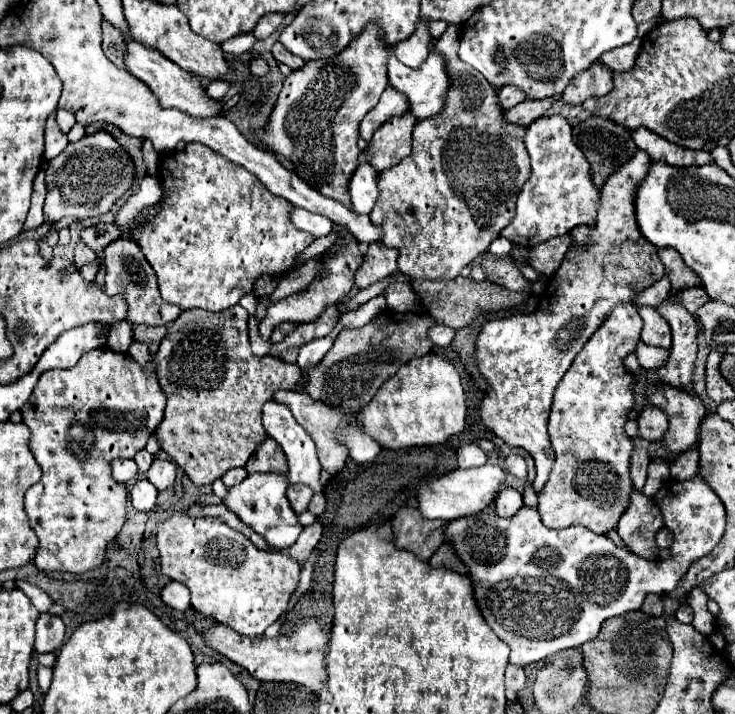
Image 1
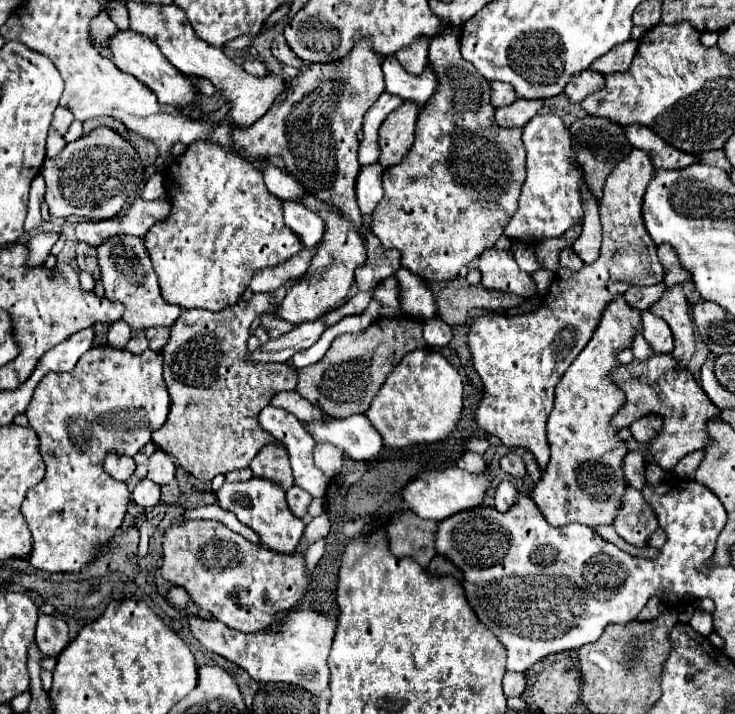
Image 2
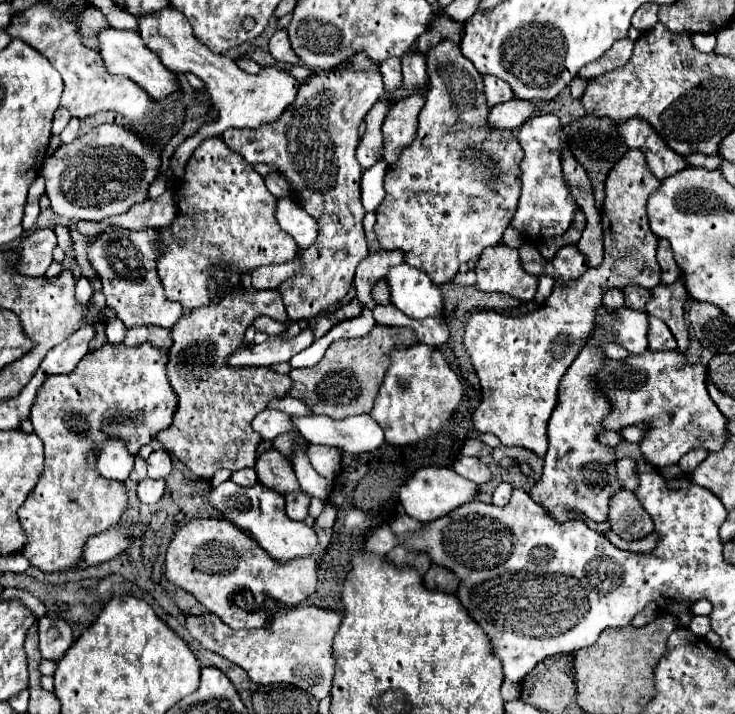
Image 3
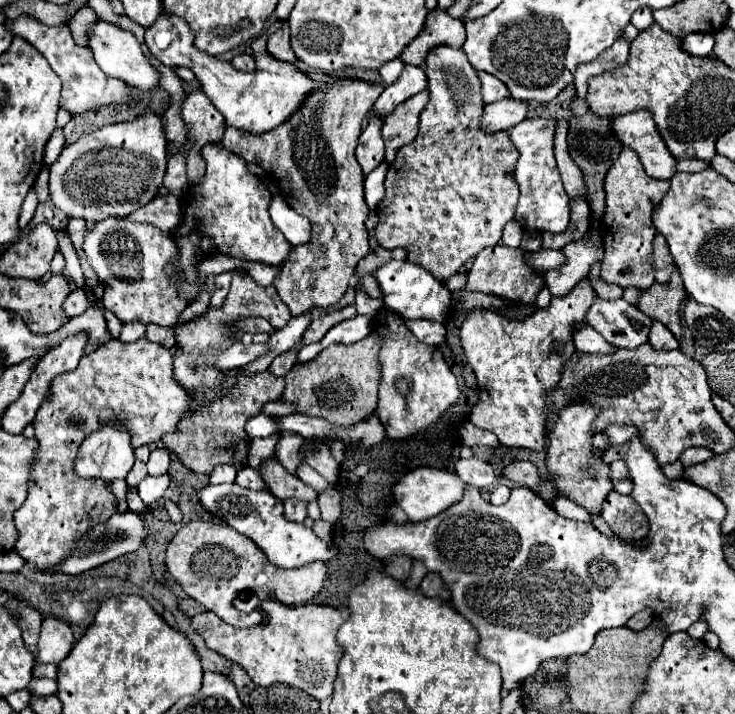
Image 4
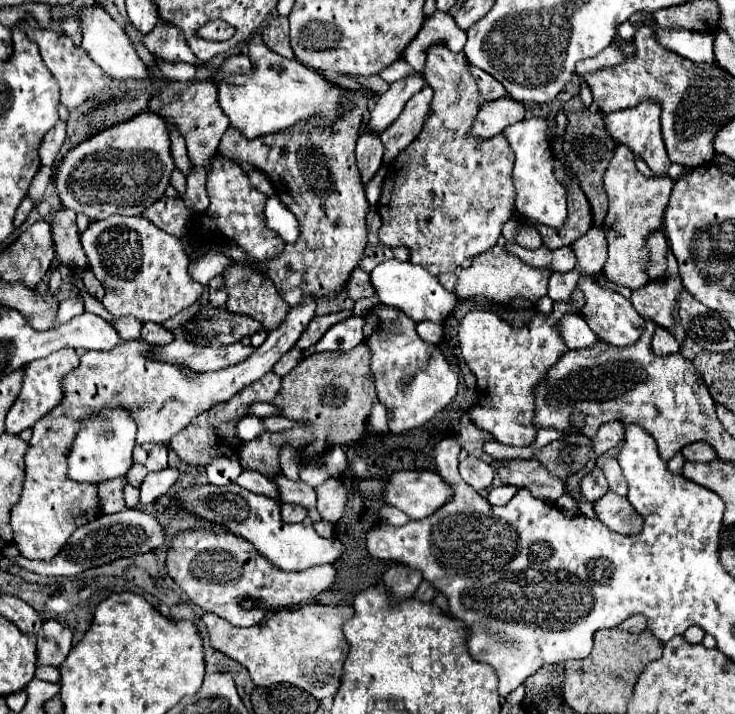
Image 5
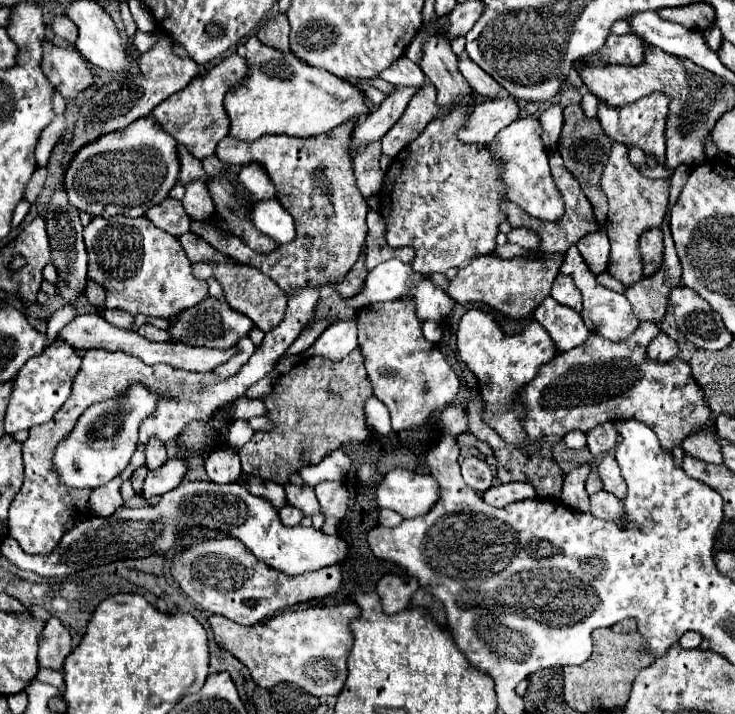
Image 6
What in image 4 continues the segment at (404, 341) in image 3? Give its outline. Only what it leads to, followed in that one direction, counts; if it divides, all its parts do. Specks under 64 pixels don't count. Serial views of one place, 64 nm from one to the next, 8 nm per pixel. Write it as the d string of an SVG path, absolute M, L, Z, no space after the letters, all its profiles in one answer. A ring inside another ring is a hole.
M370 332L364 340L356 344L334 344L320 352L308 364L296 364L286 376L286 390L282 400L298 406L300 414L322 416L328 422L350 426L364 416L374 414L376 396L380 384L380 362L378 352L384 344L384 338L378 332Z

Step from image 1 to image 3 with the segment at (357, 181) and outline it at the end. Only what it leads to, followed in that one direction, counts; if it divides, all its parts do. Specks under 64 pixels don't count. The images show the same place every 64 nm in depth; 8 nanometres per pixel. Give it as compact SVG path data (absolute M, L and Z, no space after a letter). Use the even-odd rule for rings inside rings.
M382 160L376 162L372 168L364 170L362 174L362 206L366 212L374 212L380 202L384 200L384 172L386 172L388 164L384 164Z

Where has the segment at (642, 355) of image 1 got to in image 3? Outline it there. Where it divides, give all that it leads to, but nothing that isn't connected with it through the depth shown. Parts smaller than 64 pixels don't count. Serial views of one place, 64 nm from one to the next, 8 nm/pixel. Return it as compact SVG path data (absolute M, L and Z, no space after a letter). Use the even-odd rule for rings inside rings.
M600 306L596 314L596 324L614 330L618 334L620 344L632 352L632 354L644 354L648 350L648 340L646 340L646 312L630 310L630 308L618 308L616 314L608 314L604 306Z

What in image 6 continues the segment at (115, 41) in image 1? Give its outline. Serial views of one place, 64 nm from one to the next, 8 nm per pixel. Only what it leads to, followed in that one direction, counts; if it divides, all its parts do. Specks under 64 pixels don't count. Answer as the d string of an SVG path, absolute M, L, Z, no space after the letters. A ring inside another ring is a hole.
M58 16L58 18L54 18L52 30L56 32L56 36L64 38L66 42L70 42L70 44L76 42L78 32L76 32L76 26L72 24L72 20L68 20L68 16Z

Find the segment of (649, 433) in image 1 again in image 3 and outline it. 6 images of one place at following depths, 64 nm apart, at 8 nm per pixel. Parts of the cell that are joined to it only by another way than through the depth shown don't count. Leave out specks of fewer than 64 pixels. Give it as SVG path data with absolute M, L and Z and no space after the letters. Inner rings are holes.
M636 424L636 426L628 426L628 428L620 430L620 434L622 434L622 438L628 440L628 442L640 442L640 440L644 438L644 430L648 430L648 428Z

